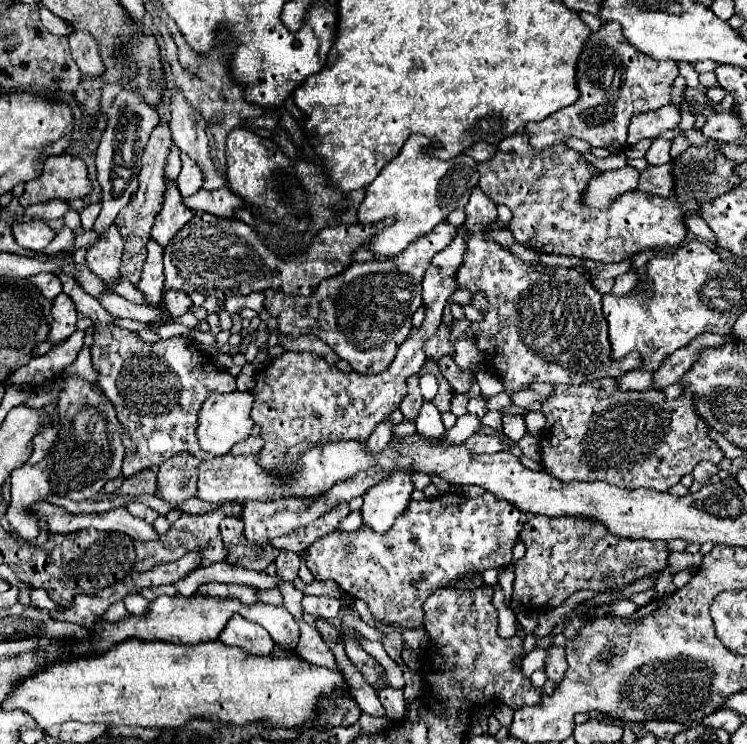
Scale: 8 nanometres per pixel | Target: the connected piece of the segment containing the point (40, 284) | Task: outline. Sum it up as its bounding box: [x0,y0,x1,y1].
[26,273,62,299]

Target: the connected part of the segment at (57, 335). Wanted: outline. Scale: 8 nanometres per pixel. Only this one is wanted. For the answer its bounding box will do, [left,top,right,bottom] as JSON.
[48,293,76,345]

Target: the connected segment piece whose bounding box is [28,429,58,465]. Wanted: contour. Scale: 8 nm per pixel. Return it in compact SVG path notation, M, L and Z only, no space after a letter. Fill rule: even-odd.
M44 429L42 433L38 433L38 435L32 439L32 443L34 443L34 451L32 451L30 459L28 459L30 465L42 461L42 459L50 453L52 445L56 443L56 435L58 435L56 429Z

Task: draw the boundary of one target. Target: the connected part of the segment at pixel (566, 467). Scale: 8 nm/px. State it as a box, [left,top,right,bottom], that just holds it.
[540,377,724,491]

